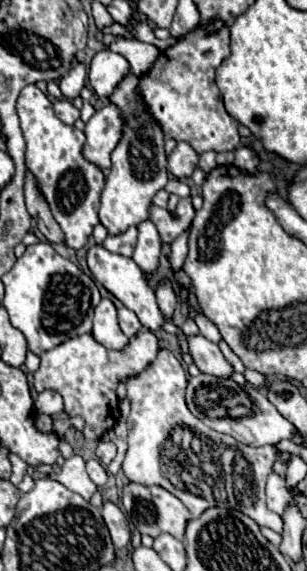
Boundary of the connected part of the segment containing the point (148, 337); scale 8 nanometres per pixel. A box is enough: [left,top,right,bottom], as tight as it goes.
[33,330,159,440]

